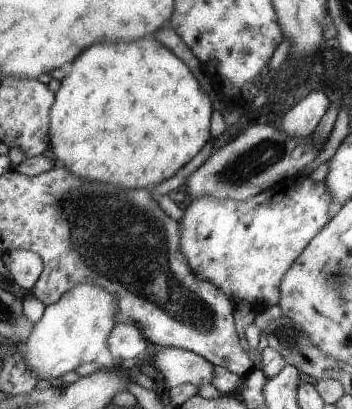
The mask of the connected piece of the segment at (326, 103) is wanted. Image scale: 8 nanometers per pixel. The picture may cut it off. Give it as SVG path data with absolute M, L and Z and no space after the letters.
M314 90L302 98L294 108L291 108L280 126L280 132L290 138L308 138L328 112L331 101L325 90Z

